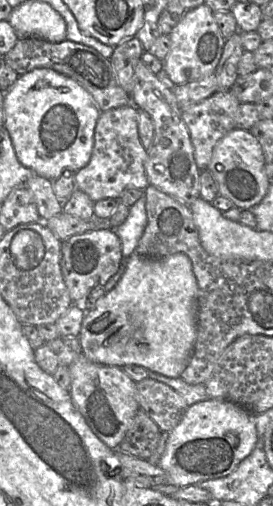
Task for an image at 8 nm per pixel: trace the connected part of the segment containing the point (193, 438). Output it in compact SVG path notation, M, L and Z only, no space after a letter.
M206 399L188 406L179 424L168 434L157 466L167 476L167 484L184 488L232 473L257 443L255 415L227 400Z

